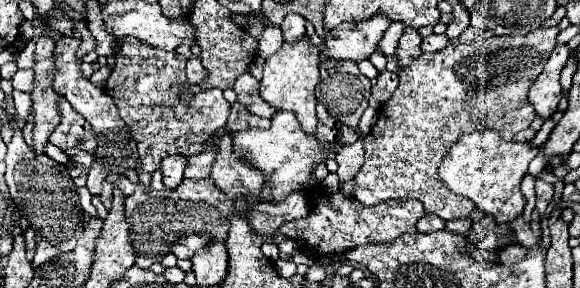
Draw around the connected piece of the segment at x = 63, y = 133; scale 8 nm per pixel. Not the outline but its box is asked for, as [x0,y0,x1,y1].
[49,96,97,152]

